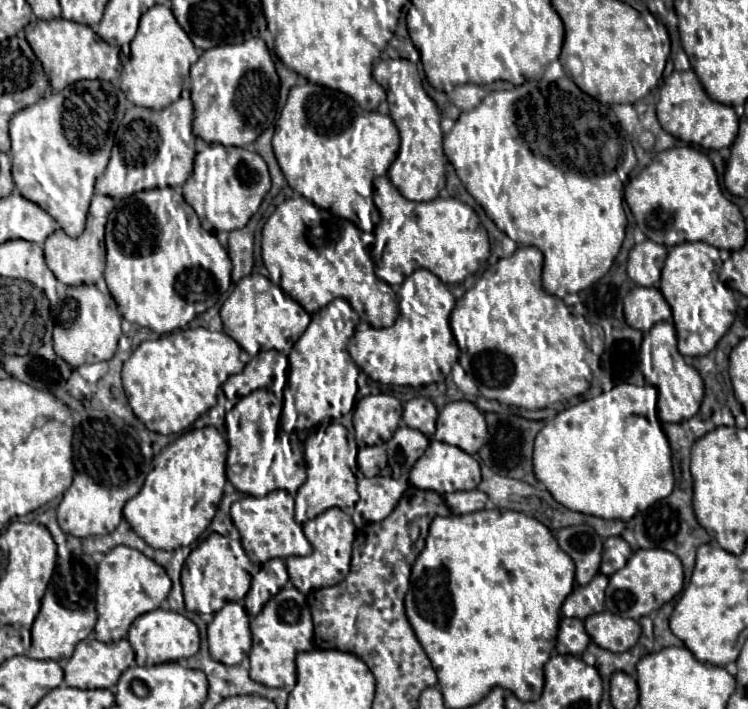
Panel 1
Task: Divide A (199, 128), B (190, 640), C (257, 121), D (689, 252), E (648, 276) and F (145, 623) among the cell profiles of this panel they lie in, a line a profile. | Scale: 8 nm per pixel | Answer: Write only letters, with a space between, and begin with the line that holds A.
A C
B F
D
E

